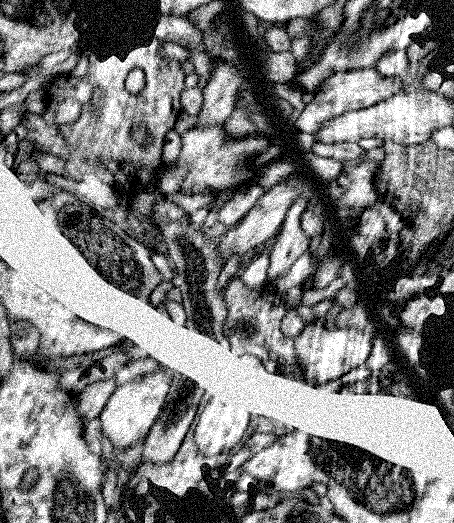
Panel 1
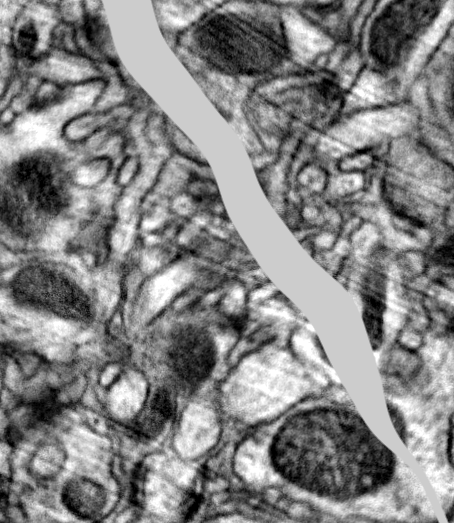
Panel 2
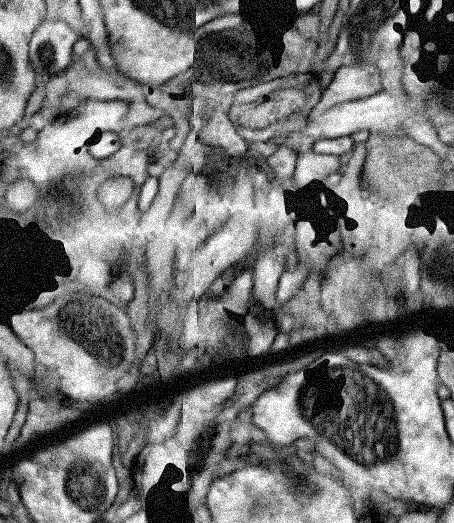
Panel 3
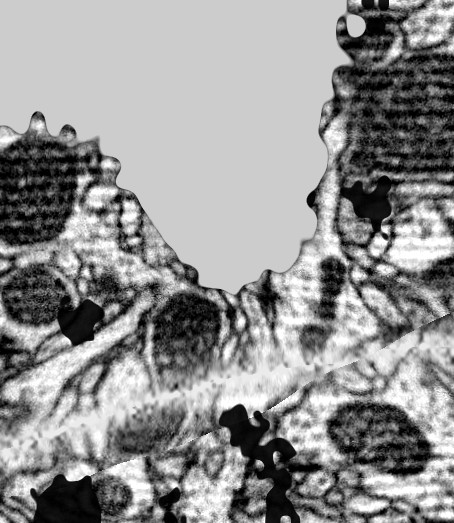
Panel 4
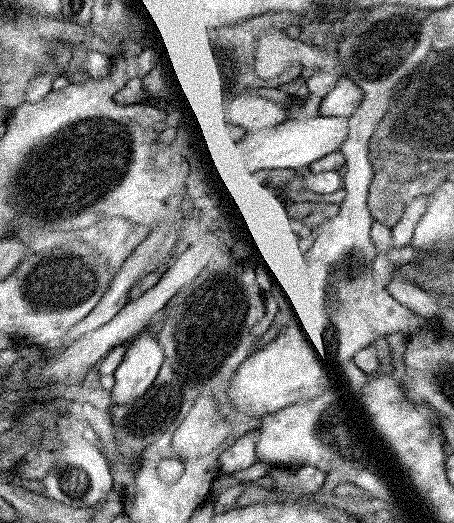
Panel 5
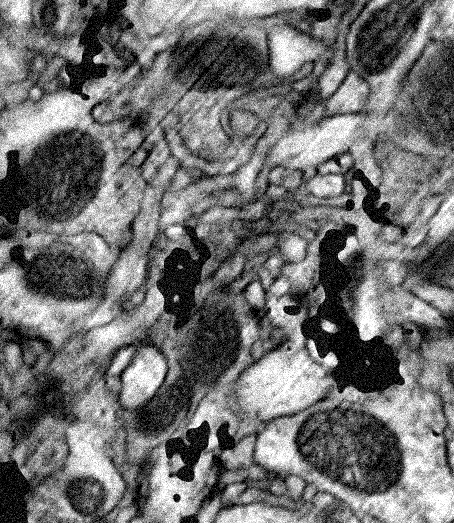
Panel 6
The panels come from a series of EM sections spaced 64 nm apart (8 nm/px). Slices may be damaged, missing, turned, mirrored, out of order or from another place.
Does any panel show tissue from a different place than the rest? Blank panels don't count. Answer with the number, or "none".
none

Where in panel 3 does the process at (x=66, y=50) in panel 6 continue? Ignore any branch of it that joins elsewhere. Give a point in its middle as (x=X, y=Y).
(x=85, y=78)

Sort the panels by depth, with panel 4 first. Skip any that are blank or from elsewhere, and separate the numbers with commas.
4, 5, 6, 2, 3, 1

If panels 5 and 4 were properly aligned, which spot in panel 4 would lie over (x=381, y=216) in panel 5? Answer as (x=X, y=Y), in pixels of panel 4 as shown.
(x=353, y=232)

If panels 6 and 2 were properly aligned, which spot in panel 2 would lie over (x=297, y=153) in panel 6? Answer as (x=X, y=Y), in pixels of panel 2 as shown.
(x=321, y=153)

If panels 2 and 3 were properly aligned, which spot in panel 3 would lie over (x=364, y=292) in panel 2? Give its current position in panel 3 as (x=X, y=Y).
(x=353, y=314)

